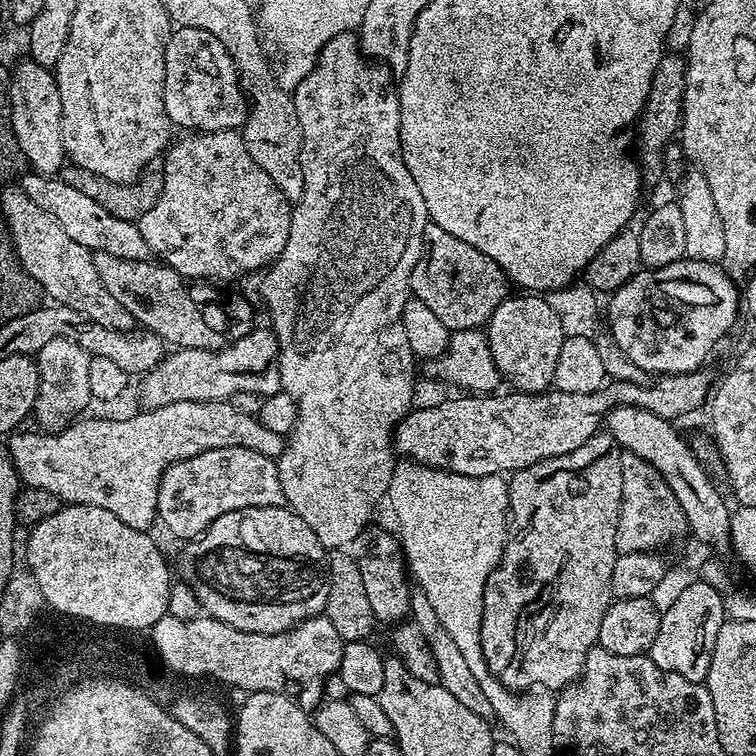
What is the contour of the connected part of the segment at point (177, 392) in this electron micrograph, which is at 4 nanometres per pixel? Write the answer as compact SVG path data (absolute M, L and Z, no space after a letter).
M257 326L250 334L232 340L223 348L176 348L169 351L154 370L145 372L139 384L145 409L166 406L170 402L231 401L243 392L267 398L281 391L280 343L271 327Z

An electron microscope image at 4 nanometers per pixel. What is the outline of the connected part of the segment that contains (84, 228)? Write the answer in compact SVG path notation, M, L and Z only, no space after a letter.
M28 170L19 177L18 186L26 198L30 198L30 202L37 204L40 209L46 210L46 214L50 214L50 218L54 218L54 222L58 222L63 232L69 238L74 238L78 246L86 246L91 253L114 254L117 258L127 260L149 259L146 238L142 238L139 227L133 221L110 214L106 206L94 202L90 194L82 194L82 190L70 186L59 175Z

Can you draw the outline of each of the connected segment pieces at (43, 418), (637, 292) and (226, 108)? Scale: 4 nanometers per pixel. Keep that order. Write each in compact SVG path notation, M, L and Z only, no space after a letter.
M54 338L54 342L46 342L42 350L35 357L36 369L40 385L36 395L36 407L34 409L34 420L41 429L59 430L69 422L75 421L81 415L80 412L88 403L93 403L91 394L91 362L93 357L89 356L82 346L70 342L66 338Z
M687 258L670 262L670 266L637 272L630 282L626 282L607 297L606 324L608 320L608 328L612 331L609 332L610 339L641 373L673 376L703 369L704 359L715 350L716 343L735 326L736 315L742 312L742 292L740 288L736 289L731 278L733 279L719 263Z
M177 27L168 38L164 59L164 105L177 129L231 132L243 129L248 108L236 78L236 67L226 46L206 30Z

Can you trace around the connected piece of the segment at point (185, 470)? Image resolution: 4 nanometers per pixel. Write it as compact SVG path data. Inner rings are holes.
M215 448L194 458L172 464L162 474L158 490L159 523L168 527L172 536L191 542L222 514L243 508L281 506L285 503L277 461L245 448Z

